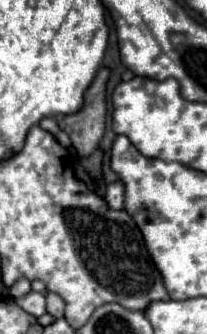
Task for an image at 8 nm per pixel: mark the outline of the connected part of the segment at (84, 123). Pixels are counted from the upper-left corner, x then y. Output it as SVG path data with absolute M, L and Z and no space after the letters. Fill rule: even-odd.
M101 68L93 80L93 84L89 86L89 90L85 92L85 102L83 108L75 114L67 114L67 116L59 116L59 128L65 130L71 138L73 148L77 150L79 156L89 156L99 140L103 138L103 130L105 130L105 82L107 82L109 70Z

